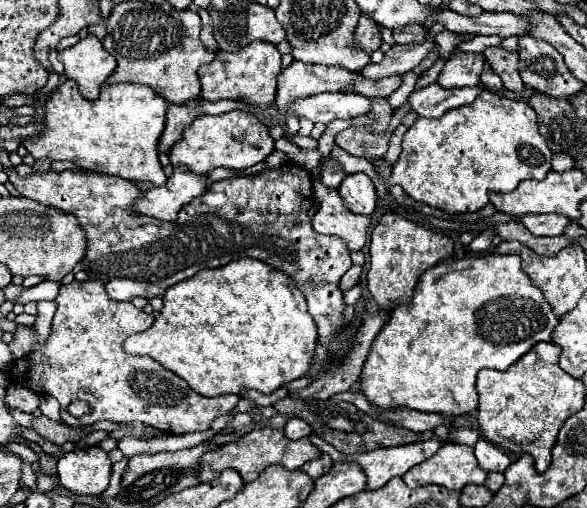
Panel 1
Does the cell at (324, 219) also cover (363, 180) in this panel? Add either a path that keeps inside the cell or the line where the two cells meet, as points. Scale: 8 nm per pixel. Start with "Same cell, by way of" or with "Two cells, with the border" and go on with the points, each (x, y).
Two cells, with the border (337, 188), (338, 193), (340, 194), (342, 201), (344, 202), (344, 205), (350, 211), (352, 211), (352, 213), (370, 216)

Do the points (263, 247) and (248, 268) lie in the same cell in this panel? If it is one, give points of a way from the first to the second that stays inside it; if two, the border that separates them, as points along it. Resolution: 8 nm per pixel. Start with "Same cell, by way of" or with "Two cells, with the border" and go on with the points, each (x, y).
Two cells, with the border (221, 267), (236, 261), (236, 259), (251, 257), (271, 265), (275, 270), (281, 271)

